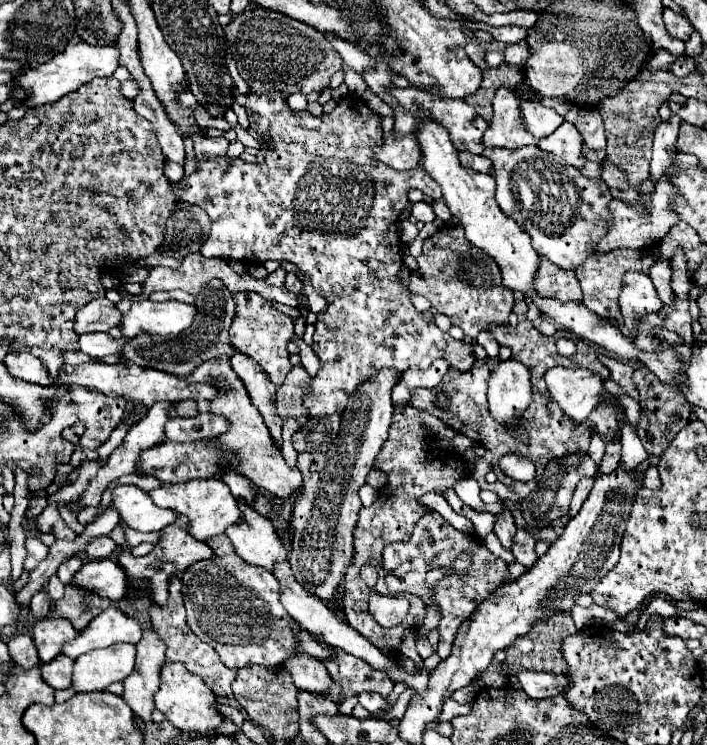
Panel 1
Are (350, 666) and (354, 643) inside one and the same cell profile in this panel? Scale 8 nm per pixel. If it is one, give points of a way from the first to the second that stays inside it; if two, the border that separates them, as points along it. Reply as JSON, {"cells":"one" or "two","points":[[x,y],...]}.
{"cells":"two","points":[[333,649],[343,650],[352,656],[366,661],[373,669],[384,671],[394,682]]}

